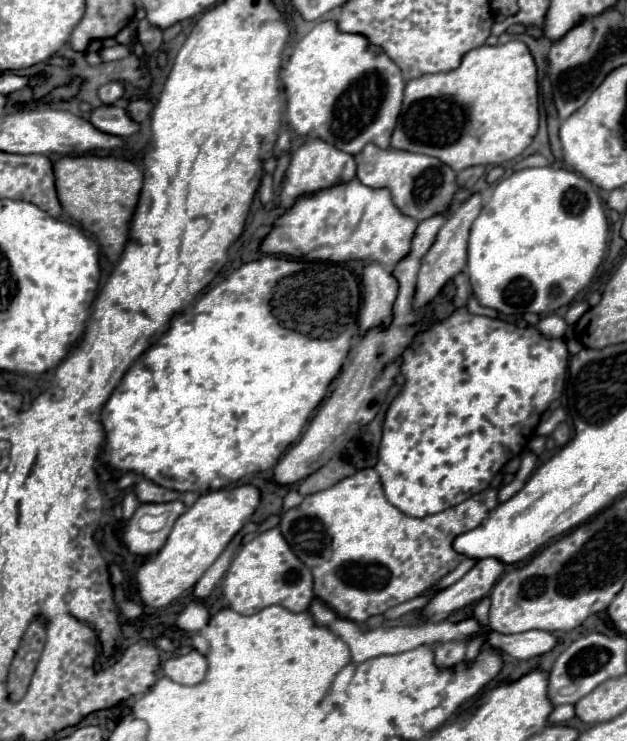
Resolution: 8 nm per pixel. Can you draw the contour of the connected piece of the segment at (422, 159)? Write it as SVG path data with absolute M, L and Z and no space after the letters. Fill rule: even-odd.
M368 144L356 156L356 178L372 188L390 188L394 204L406 214L416 218L418 222L444 212L454 192L458 190L456 172L440 162L438 158L428 158L426 154L412 154L406 150L392 150L392 148L378 148L376 144Z

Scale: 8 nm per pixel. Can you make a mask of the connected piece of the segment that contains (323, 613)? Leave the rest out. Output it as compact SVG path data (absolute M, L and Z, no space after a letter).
M316 600L310 604L310 614L314 618L314 622L318 626L328 626L328 630L332 630L338 638L342 638L350 650L352 650L352 662L354 664L362 664L370 658L382 656L382 654L398 654L398 652L406 652L406 650L414 650L418 646L434 646L434 644L442 644L442 642L454 642L454 640L466 640L470 642L474 636L484 632L484 626L474 618L468 616L464 620L458 622L426 622L420 626L378 626L372 630L362 630L356 622L348 622L346 618L336 618L334 610L328 610L328 606L324 606L324 602Z

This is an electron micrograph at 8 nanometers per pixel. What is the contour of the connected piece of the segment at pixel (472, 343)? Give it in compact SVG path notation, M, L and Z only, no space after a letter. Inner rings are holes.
M466 308L454 310L454 314L450 318L446 318L444 322L436 322L430 330L420 332L416 336L412 348L408 348L402 356L402 374L406 376L406 384L402 386L402 392L398 394L398 398L392 402L392 406L386 412L382 442L380 442L380 452L378 452L376 472L380 474L380 480L382 480L382 486L384 486L384 492L386 492L386 498L390 500L390 504L394 504L398 510L402 510L408 516L422 518L428 514L442 512L450 506L456 506L456 504L464 502L466 498L470 498L472 494L486 490L490 486L492 478L502 470L502 466L512 456L518 456L524 450L524 446L528 444L530 436L534 434L544 410L556 398L560 398L560 394L564 390L566 370L568 370L568 356L570 354L568 354L562 338L550 340L550 338L544 338L536 328L518 328L518 326L504 322L504 320L498 320L498 318L474 316Z

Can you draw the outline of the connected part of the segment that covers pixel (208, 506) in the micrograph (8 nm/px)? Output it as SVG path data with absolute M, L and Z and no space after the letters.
M252 484L236 486L234 490L214 490L202 494L174 524L160 552L150 556L138 570L138 592L148 608L162 608L190 590L198 578L214 564L228 542L240 532L246 520L254 514L260 502L260 490Z

